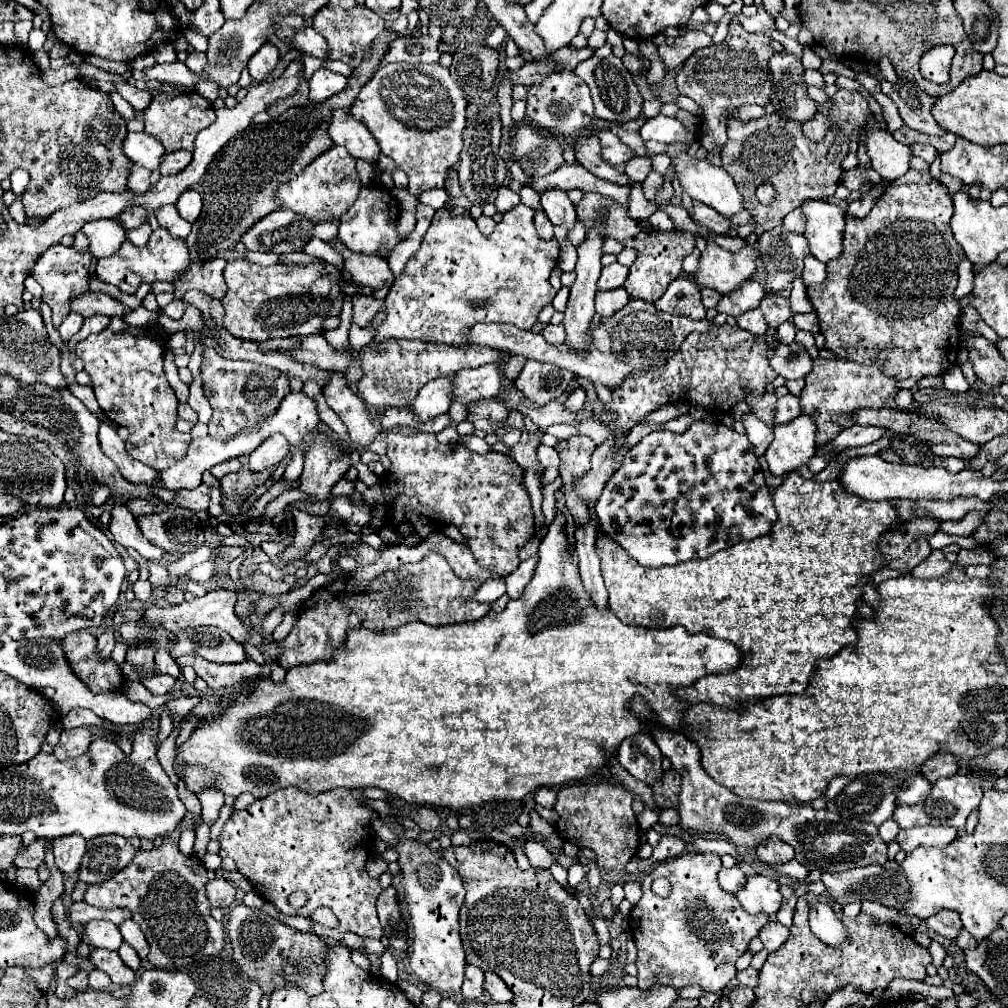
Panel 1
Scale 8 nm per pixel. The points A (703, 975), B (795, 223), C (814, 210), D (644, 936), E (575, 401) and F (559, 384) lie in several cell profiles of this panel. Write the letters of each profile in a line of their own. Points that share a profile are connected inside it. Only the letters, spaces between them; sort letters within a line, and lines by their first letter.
A D
B
C
E
F

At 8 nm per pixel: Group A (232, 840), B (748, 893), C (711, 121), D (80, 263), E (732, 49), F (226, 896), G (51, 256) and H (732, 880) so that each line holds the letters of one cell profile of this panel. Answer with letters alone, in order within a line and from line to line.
A
B
C E
D G
F
H

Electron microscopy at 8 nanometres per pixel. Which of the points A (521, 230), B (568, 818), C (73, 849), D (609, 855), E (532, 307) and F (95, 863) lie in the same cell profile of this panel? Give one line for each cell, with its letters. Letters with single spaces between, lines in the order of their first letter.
A E
B D
C
F

